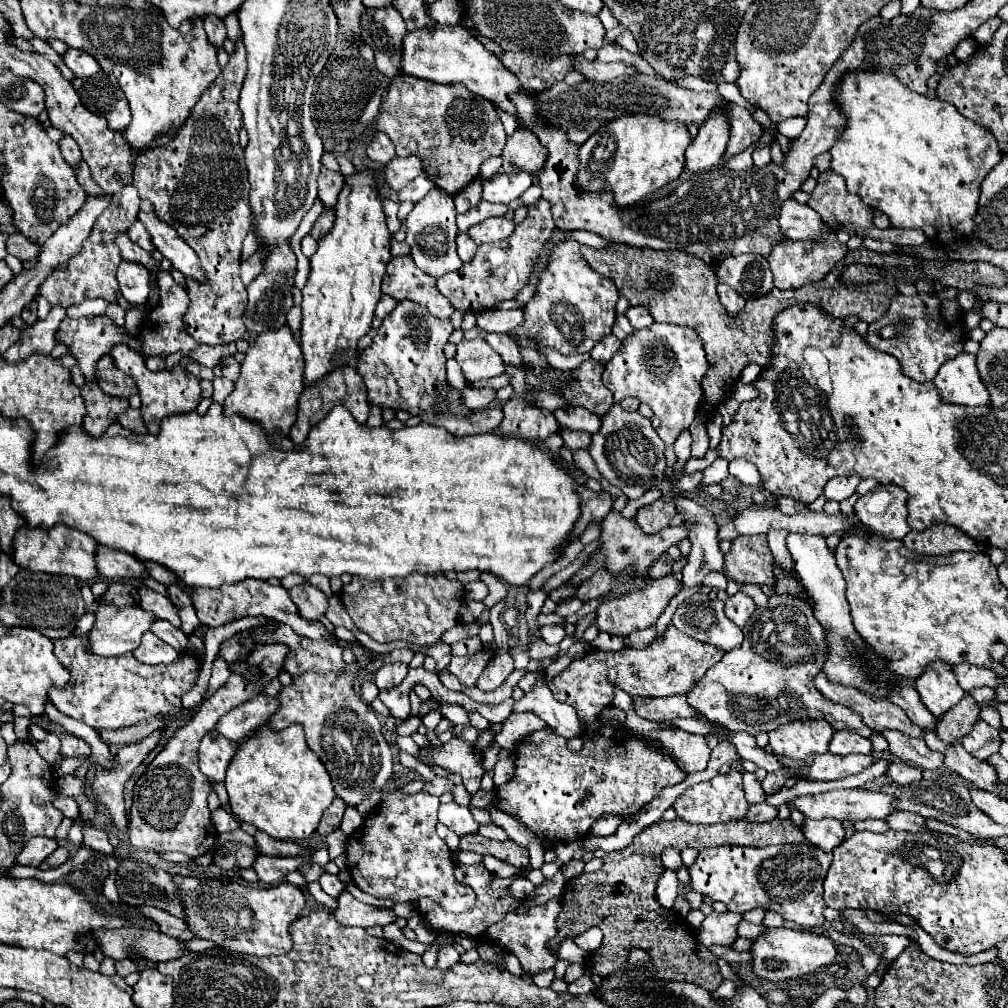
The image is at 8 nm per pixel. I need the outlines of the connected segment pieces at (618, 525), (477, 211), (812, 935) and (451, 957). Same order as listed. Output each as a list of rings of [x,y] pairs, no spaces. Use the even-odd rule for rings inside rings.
[[[610,512],[602,522],[600,522],[600,536],[598,542],[600,546],[596,548],[598,552],[604,554],[606,558],[606,568],[612,570],[614,574],[618,574],[620,570],[624,570],[630,564],[638,566],[638,572],[644,574],[648,570],[648,566],[662,554],[666,552],[668,546],[678,544],[682,538],[686,538],[686,526],[678,526],[678,528],[666,528],[660,530],[658,534],[644,534],[640,530],[640,526],[634,520],[624,518],[620,512]]]
[[[520,198],[514,200],[514,202],[510,202],[510,204],[492,204],[492,202],[482,200],[476,208],[468,210],[466,214],[458,214],[458,228],[460,228],[460,232],[466,232],[470,226],[476,226],[476,224],[484,222],[486,218],[506,216],[510,210],[516,212],[522,206],[524,206],[524,202]]]
[[[764,928],[762,938],[766,940],[766,944],[758,944],[756,940],[752,942],[752,972],[762,978],[762,980],[770,980],[770,982],[786,982],[792,978],[800,978],[808,972],[814,972],[822,966],[828,966],[834,962],[836,958],[836,946],[830,938],[816,934],[816,932],[804,932],[804,930],[792,930],[792,928]]]
[[[444,946],[442,948],[442,952],[440,952],[440,956],[438,956],[438,964],[436,964],[436,968],[438,970],[450,970],[454,964],[458,964],[460,962],[460,954],[452,948],[452,946]]]

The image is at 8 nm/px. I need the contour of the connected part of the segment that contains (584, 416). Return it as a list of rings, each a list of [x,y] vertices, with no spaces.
[[[566,406],[560,410],[554,410],[554,416],[558,418],[558,424],[568,430],[584,430],[584,432],[598,432],[602,426],[600,416],[586,408],[576,408],[576,406]]]

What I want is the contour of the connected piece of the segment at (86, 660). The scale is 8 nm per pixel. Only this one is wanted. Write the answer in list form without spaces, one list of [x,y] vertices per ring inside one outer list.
[[[88,634],[82,636],[68,636],[58,642],[54,642],[54,654],[58,660],[70,670],[70,682],[62,688],[50,688],[48,698],[50,702],[66,716],[72,716],[76,720],[86,722],[94,730],[118,730],[126,726],[134,726],[140,720],[154,716],[154,714],[178,714],[182,710],[180,696],[196,686],[196,678],[200,672],[200,662],[198,656],[190,650],[180,652],[178,660],[172,664],[158,664],[158,666],[148,666],[138,662],[132,654],[122,654],[122,656],[96,656],[88,650]]]

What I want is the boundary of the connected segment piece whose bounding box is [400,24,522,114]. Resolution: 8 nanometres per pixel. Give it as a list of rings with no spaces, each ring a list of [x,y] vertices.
[[[434,24],[426,26],[420,30],[406,32],[402,40],[402,62],[400,62],[400,72],[430,80],[430,82],[440,82],[440,84],[464,84],[470,92],[496,102],[502,110],[514,114],[514,106],[510,106],[508,92],[514,92],[520,86],[516,76],[508,72],[500,60],[488,52],[482,42],[476,42],[460,24]]]

